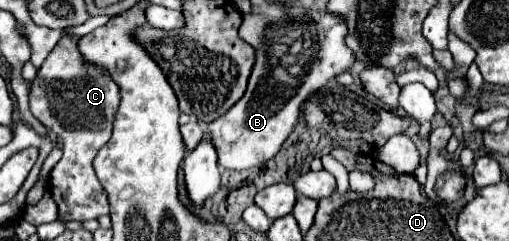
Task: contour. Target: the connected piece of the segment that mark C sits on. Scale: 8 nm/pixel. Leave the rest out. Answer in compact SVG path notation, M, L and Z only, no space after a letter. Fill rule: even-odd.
M64 32L56 48L38 68L36 78L30 82L30 110L32 114L62 140L62 158L50 172L50 194L58 206L60 220L96 220L108 214L108 194L98 182L92 160L96 152L110 140L112 124L120 104L120 88L110 74L84 62L78 50L80 36ZM84 126L84 128L72 128Z

